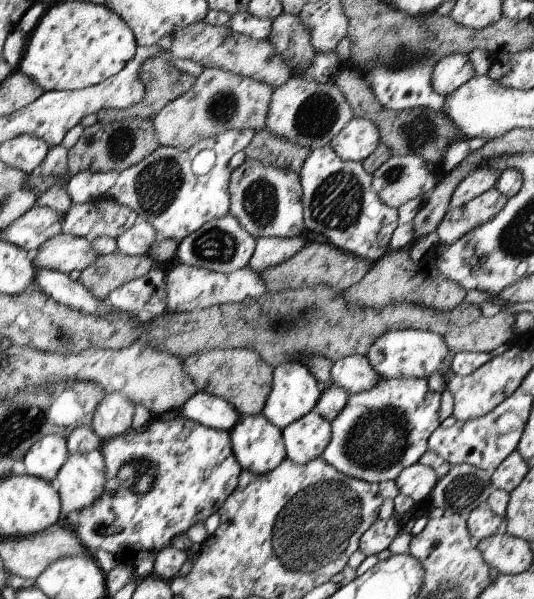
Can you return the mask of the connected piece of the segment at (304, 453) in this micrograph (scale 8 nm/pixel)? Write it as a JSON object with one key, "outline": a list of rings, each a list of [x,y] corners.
{"outline":[[[314,411],[282,430],[286,458],[296,465],[306,465],[324,453],[332,439],[330,422]]]}

